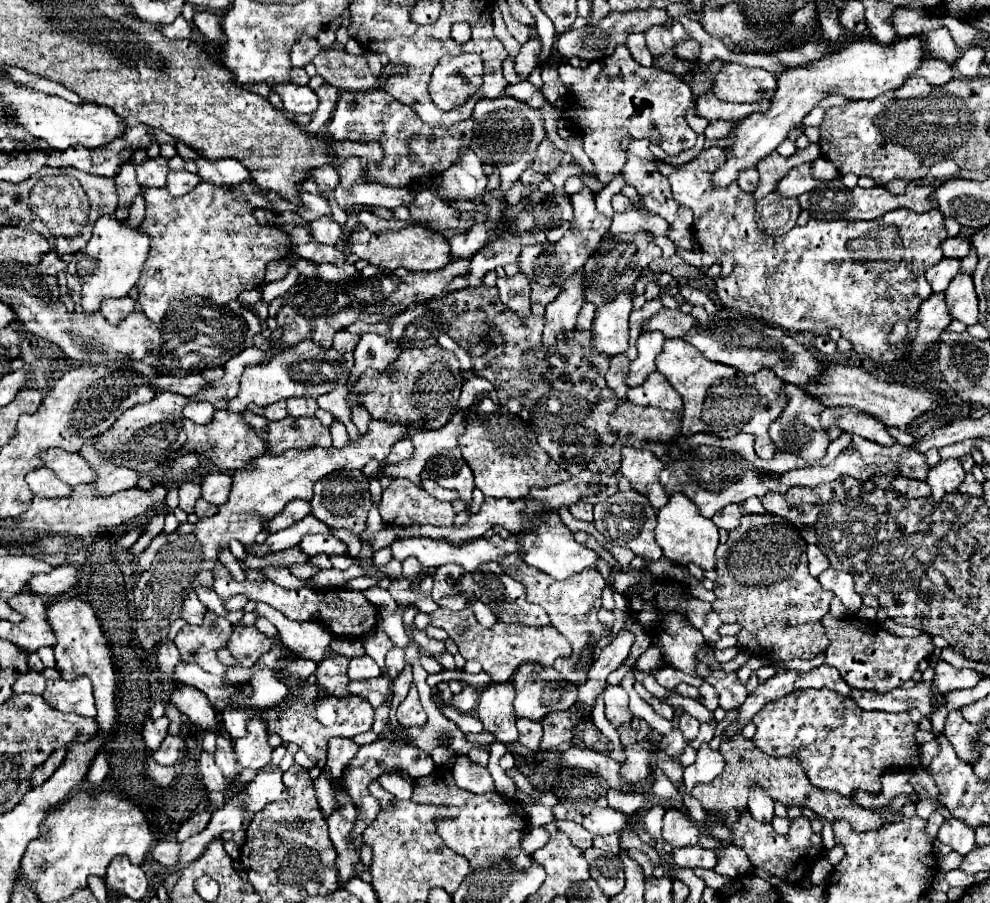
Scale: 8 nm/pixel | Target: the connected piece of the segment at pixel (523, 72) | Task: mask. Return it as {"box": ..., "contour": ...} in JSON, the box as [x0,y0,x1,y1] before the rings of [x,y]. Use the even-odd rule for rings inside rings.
{"box":[514,38,540,78],"contour":[[[530,38],[518,52],[516,60],[514,60],[514,68],[520,76],[528,78],[528,74],[538,66],[538,54],[540,54],[540,40],[538,38]]]}

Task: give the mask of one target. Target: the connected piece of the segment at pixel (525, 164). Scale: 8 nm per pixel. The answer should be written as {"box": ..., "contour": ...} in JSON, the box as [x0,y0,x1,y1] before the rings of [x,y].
{"box":[472,96,546,196],"contour":[[[510,96],[506,98],[480,98],[474,108],[474,144],[472,150],[480,160],[514,160],[510,164],[498,164],[500,170],[500,188],[498,192],[504,196],[512,188],[512,184],[520,178],[520,174],[532,166],[534,152],[542,138],[546,136],[544,120],[538,110],[530,108],[528,104],[514,100]]]}

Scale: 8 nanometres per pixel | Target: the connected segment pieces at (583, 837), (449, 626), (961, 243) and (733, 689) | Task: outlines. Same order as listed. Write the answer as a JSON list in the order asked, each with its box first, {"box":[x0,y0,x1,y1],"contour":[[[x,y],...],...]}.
[{"box":[554,820,592,850],"contour":[[[554,820],[554,824],[556,824],[556,828],[558,828],[560,832],[564,832],[564,834],[570,836],[570,840],[572,840],[572,844],[574,844],[576,848],[584,850],[584,848],[592,846],[592,834],[588,834],[588,830],[584,830],[582,824],[564,822],[564,820]]]},{"box":[430,608,572,682],"contour":[[[438,608],[434,614],[430,614],[430,626],[446,630],[448,636],[458,644],[460,654],[466,660],[478,660],[484,672],[490,674],[492,682],[508,682],[520,664],[538,662],[542,666],[552,666],[556,658],[572,654],[568,640],[552,626],[550,628],[526,628],[520,624],[496,622],[492,628],[484,628],[476,622],[472,610],[448,612],[446,608]]]},{"box":[942,236,970,258],"contour":[[[956,236],[956,238],[946,238],[944,242],[942,242],[942,250],[944,250],[944,256],[946,258],[964,258],[964,256],[968,256],[968,252],[970,252],[970,242],[966,240],[966,238],[960,238],[960,236]]]},{"box":[704,672,748,710],"contour":[[[714,672],[714,674],[706,676],[704,680],[716,688],[716,692],[720,696],[720,706],[724,710],[742,706],[742,702],[748,696],[746,688],[740,684],[740,680],[738,680],[738,676],[734,672],[730,672],[730,674],[726,674],[726,672]]]}]

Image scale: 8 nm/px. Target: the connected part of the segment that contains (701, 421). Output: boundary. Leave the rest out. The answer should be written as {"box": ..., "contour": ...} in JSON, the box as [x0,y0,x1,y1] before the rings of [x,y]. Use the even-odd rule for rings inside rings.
{"box":[656,338,786,460],"contour":[[[680,338],[664,342],[664,350],[656,358],[656,368],[668,378],[684,400],[680,430],[684,436],[704,432],[718,438],[730,438],[738,432],[750,432],[756,436],[754,450],[758,458],[768,460],[774,456],[776,446],[768,436],[768,426],[784,410],[786,396],[780,392],[784,382],[770,368],[762,368],[756,374],[736,372],[732,366],[716,364],[706,356],[700,356],[700,350]]]}

